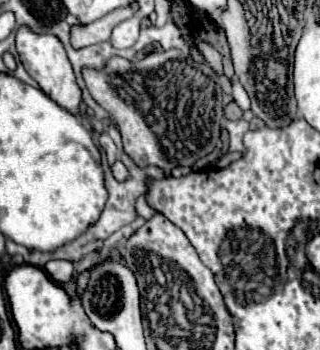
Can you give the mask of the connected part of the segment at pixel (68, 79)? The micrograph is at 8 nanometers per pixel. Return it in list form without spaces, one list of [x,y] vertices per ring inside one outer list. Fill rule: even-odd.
[[[22,25],[16,33],[16,51],[18,51],[20,63],[24,65],[28,75],[40,85],[40,89],[52,101],[56,101],[60,107],[68,109],[70,113],[78,113],[80,103],[82,103],[82,93],[80,93],[80,87],[76,85],[76,77],[74,77],[72,65],[66,57],[62,41],[56,35],[40,35],[40,33],[32,31],[30,27]]]

